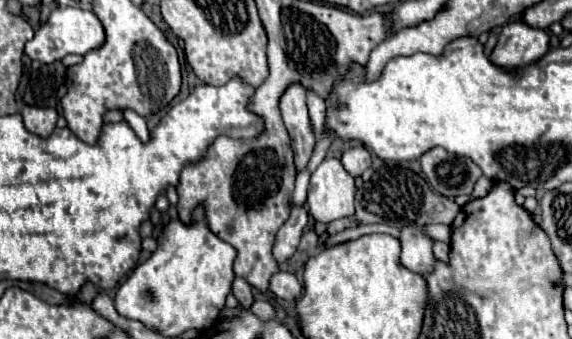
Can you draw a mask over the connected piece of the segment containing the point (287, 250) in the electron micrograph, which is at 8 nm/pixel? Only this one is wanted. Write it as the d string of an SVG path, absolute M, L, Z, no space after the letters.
M291 208L291 216L289 220L283 224L283 228L277 232L275 238L275 246L273 246L273 258L281 264L285 262L289 256L293 256L297 252L303 228L307 226L307 212L305 208Z

